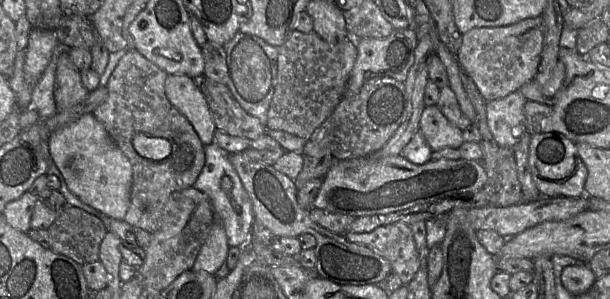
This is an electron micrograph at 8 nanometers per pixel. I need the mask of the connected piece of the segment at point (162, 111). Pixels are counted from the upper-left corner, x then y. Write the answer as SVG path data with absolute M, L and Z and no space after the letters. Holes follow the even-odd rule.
M127 49L108 79L107 98L92 112L132 166L130 206L123 220L151 234L160 227L169 195L192 187L205 164L204 145L197 132L166 96L167 76L167 72L136 49ZM137 133L169 140L172 145L170 156L160 162L142 157L132 145Z

